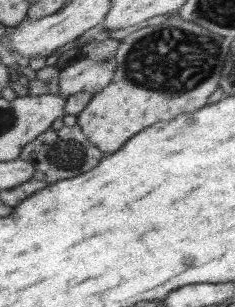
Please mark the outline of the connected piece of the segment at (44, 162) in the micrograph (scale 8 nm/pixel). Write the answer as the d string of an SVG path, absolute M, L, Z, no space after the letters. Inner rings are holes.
M76 123L73 126L64 125L57 131L50 128L43 132L22 149L18 158L29 162L35 168L33 179L41 180L50 185L59 180L79 177L81 174L92 170L105 155L88 142L87 137L81 132L81 127Z

